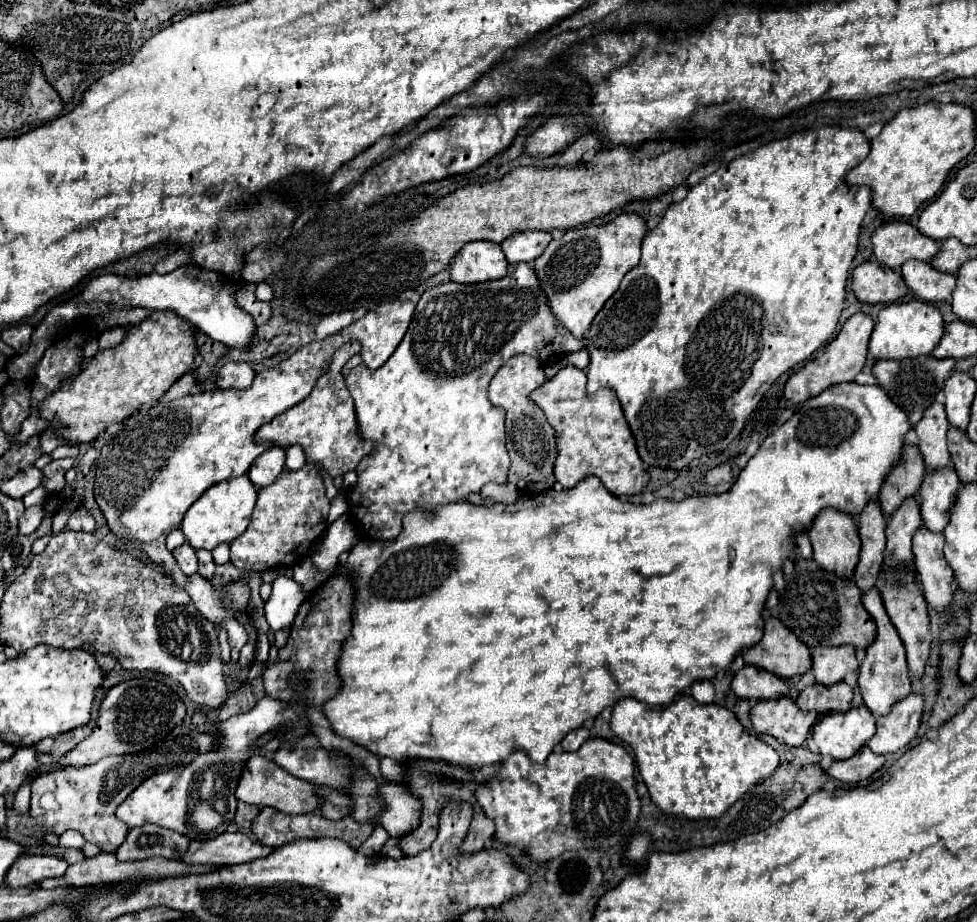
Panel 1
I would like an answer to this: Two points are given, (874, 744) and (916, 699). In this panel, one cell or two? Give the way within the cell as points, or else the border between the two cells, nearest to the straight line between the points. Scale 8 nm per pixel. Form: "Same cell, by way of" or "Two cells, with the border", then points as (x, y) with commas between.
Same cell, by way of (875, 744)

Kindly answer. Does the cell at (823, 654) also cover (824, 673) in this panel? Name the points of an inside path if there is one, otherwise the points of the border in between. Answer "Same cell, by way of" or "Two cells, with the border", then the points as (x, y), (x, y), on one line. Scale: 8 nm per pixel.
Same cell, by way of (825, 661)

